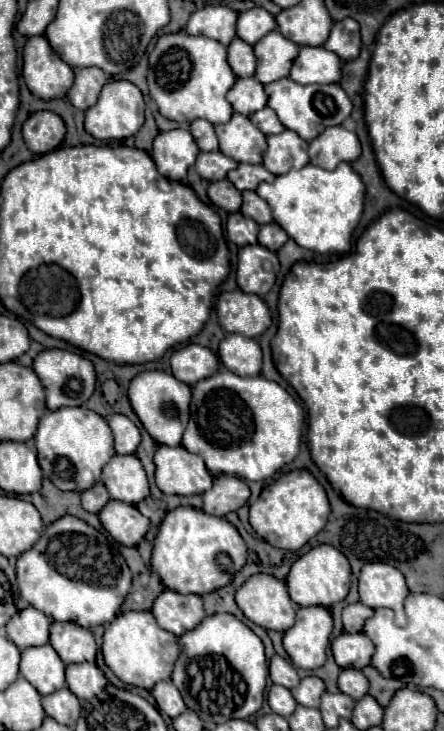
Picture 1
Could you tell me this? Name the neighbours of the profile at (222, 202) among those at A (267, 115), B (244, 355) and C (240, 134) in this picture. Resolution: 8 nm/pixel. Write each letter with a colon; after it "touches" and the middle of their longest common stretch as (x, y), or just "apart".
A: apart
B: apart
C: apart

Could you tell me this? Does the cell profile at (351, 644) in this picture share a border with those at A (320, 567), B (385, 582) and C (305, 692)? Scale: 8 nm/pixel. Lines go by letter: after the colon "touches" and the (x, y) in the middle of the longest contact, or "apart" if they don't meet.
A: apart
B: apart
C: apart

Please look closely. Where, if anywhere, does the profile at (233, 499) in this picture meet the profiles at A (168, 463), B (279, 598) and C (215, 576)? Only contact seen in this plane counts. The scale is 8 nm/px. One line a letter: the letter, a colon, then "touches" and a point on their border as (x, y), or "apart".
A: touches (211, 486)
B: apart
C: touches (211, 514)

